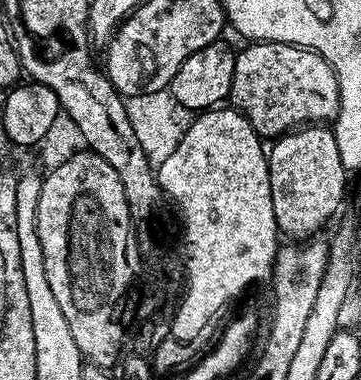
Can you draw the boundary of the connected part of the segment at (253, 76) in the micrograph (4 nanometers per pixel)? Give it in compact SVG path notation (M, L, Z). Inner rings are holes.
M253 41L245 46L249 47L237 51L235 77L231 81L229 99L232 106L247 117L247 121L257 130L258 135L280 137L286 131L292 131L302 125L325 125L336 120L341 104L337 73L320 53L292 43Z

